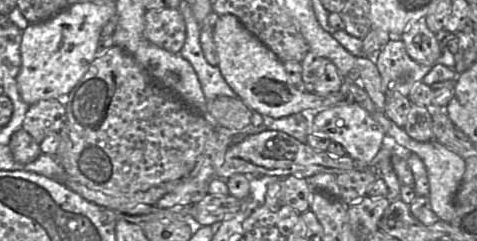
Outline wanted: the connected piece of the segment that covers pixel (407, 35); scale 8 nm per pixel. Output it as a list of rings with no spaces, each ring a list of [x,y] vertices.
[[[424,21],[412,24],[401,36],[408,55],[417,63],[432,67],[441,55],[440,42]]]

